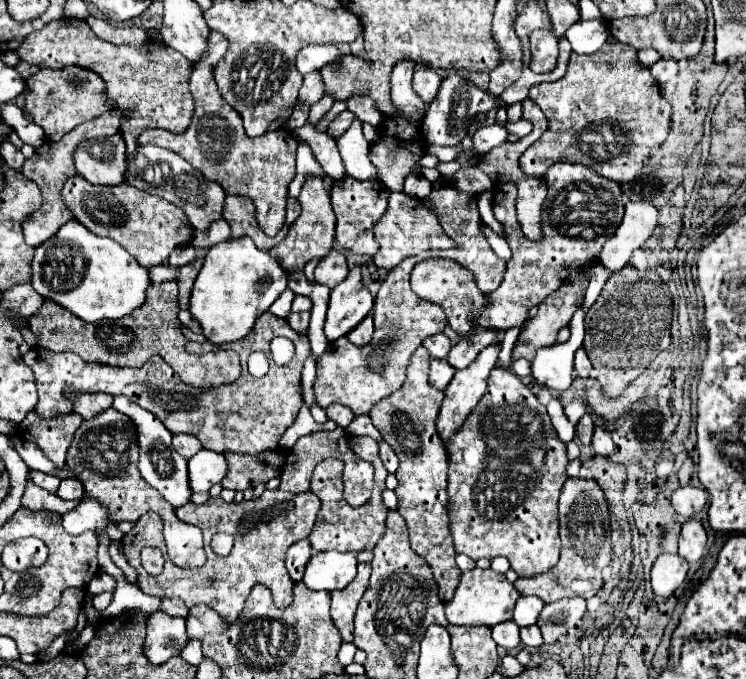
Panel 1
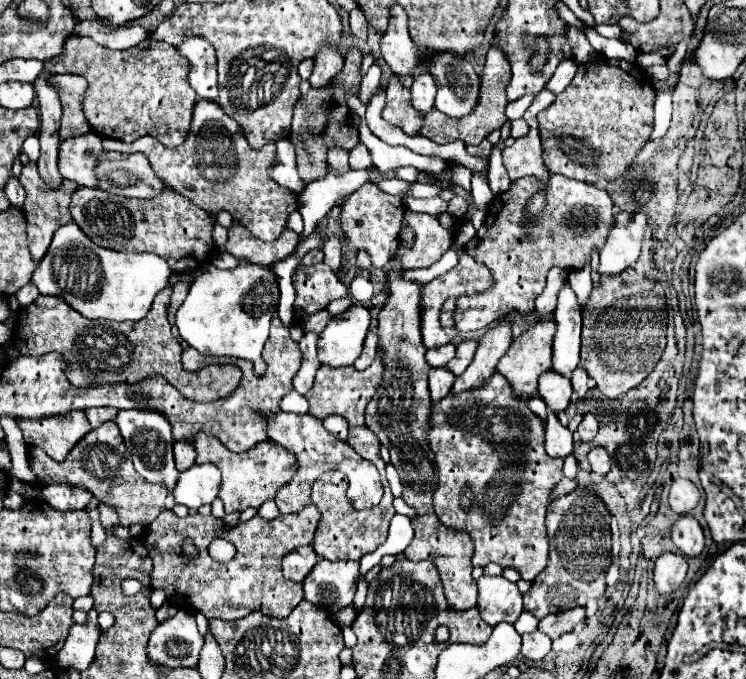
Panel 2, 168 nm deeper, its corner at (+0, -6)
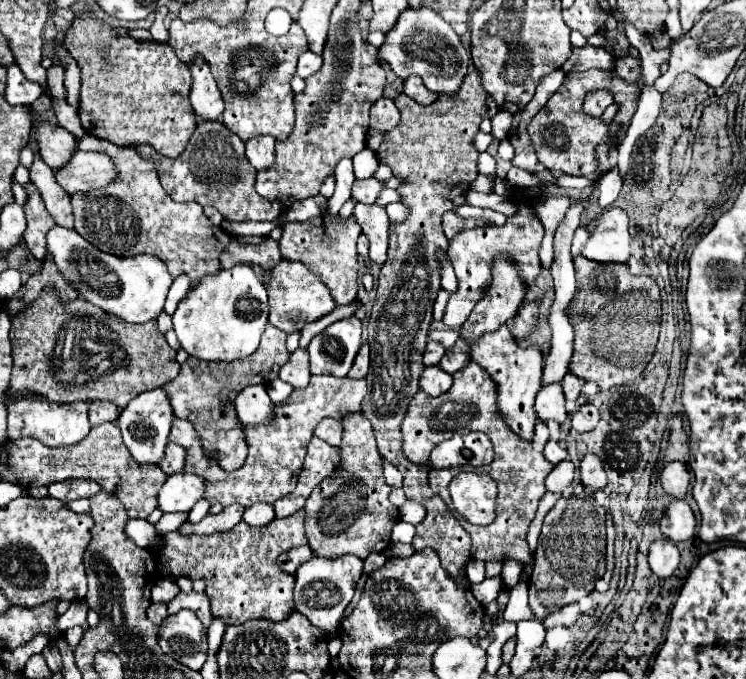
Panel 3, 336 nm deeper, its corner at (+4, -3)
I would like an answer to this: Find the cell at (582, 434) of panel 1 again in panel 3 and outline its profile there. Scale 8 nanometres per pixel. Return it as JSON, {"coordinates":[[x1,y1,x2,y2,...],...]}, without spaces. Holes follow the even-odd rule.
{"coordinates":[[592,403,582,405,582,407,572,415,572,427,574,427,578,433,592,431,598,421,600,421,600,413,598,413,598,409,596,409]]}

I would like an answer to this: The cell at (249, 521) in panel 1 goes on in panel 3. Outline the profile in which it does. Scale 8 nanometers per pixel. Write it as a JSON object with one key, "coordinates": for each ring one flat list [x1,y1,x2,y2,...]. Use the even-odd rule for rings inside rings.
{"coordinates":[[304,509,286,519,274,519,264,527,250,527,240,521,234,529,224,533,184,537,174,531,164,535,164,539,166,545,156,553,156,561,162,565,160,575,172,581,180,575,206,581,212,615,220,617,226,625,238,625,250,619,284,621,292,615,294,575,278,567,278,555,306,543]]}

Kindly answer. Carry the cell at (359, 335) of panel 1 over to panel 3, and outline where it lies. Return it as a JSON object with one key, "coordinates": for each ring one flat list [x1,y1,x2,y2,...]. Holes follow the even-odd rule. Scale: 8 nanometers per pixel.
{"coordinates":[[368,343,362,345,362,349,358,351,358,355,356,355,356,361,354,361,354,365,352,365,352,369,350,369,350,373,348,373,348,377,352,377,352,379,360,379,360,377,366,377,366,373,368,373,370,369,370,346]]}

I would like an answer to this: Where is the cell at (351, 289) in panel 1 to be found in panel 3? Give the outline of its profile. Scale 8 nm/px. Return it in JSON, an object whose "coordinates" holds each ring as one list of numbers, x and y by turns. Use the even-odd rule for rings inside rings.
{"coordinates":[[356,317,342,319,326,327,308,345,310,373,346,377,360,349,362,323]]}

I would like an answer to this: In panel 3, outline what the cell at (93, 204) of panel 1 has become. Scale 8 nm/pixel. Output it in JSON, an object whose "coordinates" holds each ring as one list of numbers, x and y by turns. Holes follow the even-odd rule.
{"coordinates":[[88,133,80,139,78,149,110,155,116,165,116,171,118,171,118,177,112,183,108,183,106,187,72,195,74,221,76,221,74,231,78,235,82,235,88,243,92,243,96,249,100,249,104,253,112,253,112,255,120,255,120,257,132,257,132,255,140,255,140,253,154,255,166,263,166,267,174,279,178,275,188,275,190,287,196,287,196,283,204,275,212,275,212,273,220,271,218,257,224,251,224,247,228,247,230,235,222,227,214,227,208,221,208,217,202,213,202,207,198,203,172,201,170,195,162,189,162,185,158,181,158,169,156,169,154,159,142,157,136,151,136,147,116,147,116,145,112,145,104,139,96,139,94,135,88,135]]}

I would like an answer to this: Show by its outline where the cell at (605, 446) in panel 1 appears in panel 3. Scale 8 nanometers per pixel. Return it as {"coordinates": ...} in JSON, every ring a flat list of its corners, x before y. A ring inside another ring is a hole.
{"coordinates":[[588,453,580,463,580,481,588,491,600,491,606,487,606,473,600,459]]}

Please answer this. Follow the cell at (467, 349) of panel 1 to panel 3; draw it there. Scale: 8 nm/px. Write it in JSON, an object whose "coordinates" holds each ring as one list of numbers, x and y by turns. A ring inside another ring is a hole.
{"coordinates":[[460,337,454,347,446,349,446,353,440,361,440,369,444,369,446,373,452,375,452,373,460,371,468,361,470,361,470,345]]}

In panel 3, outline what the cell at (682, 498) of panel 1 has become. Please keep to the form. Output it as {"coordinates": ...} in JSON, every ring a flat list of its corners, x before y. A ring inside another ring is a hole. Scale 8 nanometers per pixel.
{"coordinates":[[672,461,668,463,662,473,660,473,660,485,662,489,674,497,674,499,682,499,686,489,690,483,690,473,686,469,686,465,682,465,680,461]]}

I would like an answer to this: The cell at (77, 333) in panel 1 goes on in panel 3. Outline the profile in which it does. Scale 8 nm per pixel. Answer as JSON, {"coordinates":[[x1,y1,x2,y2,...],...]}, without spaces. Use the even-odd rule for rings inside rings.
{"coordinates":[[46,289,32,307,12,319,14,367,8,387,12,395,16,391,36,391,36,395,56,403,100,399,124,409,142,391,164,387,178,375,176,351,170,349,156,321,130,325,106,311,98,315,84,315,80,311,100,311,100,307,82,299,62,305]]}

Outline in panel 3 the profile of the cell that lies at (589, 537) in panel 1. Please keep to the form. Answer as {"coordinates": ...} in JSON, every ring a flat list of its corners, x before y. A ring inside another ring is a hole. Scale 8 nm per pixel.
{"coordinates":[[562,497,556,501,556,505,548,511,542,533,538,539,536,549,536,565,534,573,530,577,530,609,538,619,546,619,556,609,578,601,584,595,590,595,594,589,594,581,604,575,604,555,606,555,606,531,604,531,604,519,606,511,600,507,592,497,580,499,580,497]]}

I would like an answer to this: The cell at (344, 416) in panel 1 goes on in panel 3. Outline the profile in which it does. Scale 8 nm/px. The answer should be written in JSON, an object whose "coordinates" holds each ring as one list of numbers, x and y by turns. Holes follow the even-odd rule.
{"coordinates":[[326,417,326,419,322,419,322,421,318,423,318,427,316,427,314,435,316,435,316,437,320,437,322,441,326,441,326,443,330,443,330,445,334,445,334,447,338,447,338,445,340,445,340,441,342,441,342,423,340,423,340,421,336,421,336,419]]}

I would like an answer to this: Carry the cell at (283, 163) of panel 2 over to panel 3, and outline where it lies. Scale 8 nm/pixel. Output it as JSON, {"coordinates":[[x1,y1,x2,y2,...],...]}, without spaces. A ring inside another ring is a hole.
{"coordinates":[[258,135,246,141,246,157,256,169,268,169,274,165,274,143,276,139]]}

